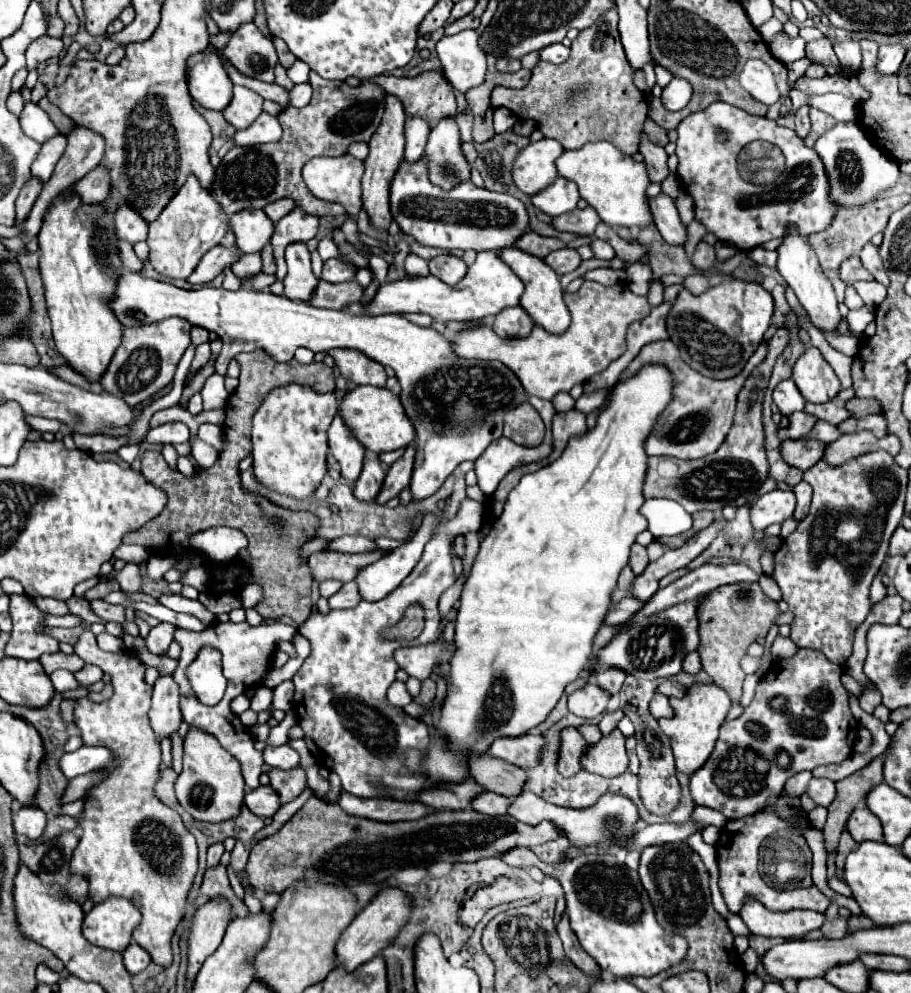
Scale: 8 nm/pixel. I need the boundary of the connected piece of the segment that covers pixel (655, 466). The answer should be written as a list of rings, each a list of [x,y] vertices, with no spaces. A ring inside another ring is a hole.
[[[779,328],[773,338],[769,340],[769,352],[765,356],[765,362],[759,364],[751,376],[745,380],[739,400],[737,400],[737,410],[733,418],[733,426],[725,438],[725,442],[719,446],[719,450],[707,458],[701,460],[677,460],[677,458],[667,458],[661,456],[659,460],[649,460],[647,462],[647,474],[643,482],[643,494],[645,498],[669,498],[679,502],[689,514],[697,510],[711,510],[711,512],[721,512],[723,506],[729,502],[729,506],[743,506],[745,496],[753,496],[761,484],[767,480],[769,472],[769,462],[765,456],[763,448],[763,424],[761,424],[761,400],[763,392],[767,388],[771,370],[775,366],[777,356],[783,352],[787,346],[787,330]],[[757,386],[759,390],[759,400],[751,406],[749,392]]]

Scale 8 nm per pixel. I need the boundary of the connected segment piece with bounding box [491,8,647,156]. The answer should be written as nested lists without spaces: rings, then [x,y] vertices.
[[[617,10],[605,12],[591,28],[583,30],[573,40],[567,62],[551,64],[539,60],[525,88],[495,88],[491,92],[491,106],[537,120],[545,138],[561,142],[565,150],[577,150],[589,142],[607,140],[627,156],[639,152],[639,138],[647,118],[647,98],[633,84],[633,68],[619,40]]]

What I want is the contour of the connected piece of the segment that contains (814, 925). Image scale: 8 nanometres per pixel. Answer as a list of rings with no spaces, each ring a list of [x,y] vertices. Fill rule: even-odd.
[[[753,898],[743,904],[739,916],[753,934],[765,938],[781,938],[781,940],[799,940],[811,930],[819,930],[825,922],[825,914],[821,912],[813,910],[771,912]]]

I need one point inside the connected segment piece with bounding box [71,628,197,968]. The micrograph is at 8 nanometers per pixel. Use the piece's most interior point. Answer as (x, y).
(132, 845)

